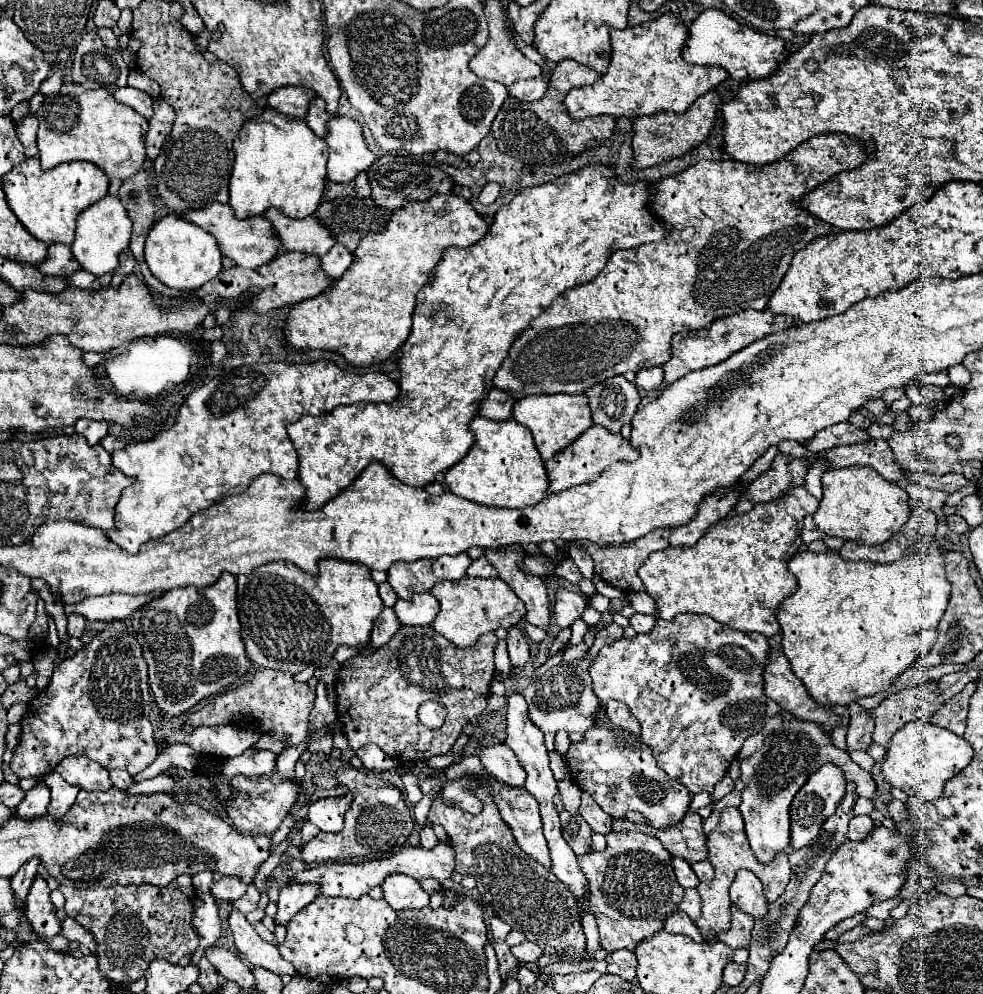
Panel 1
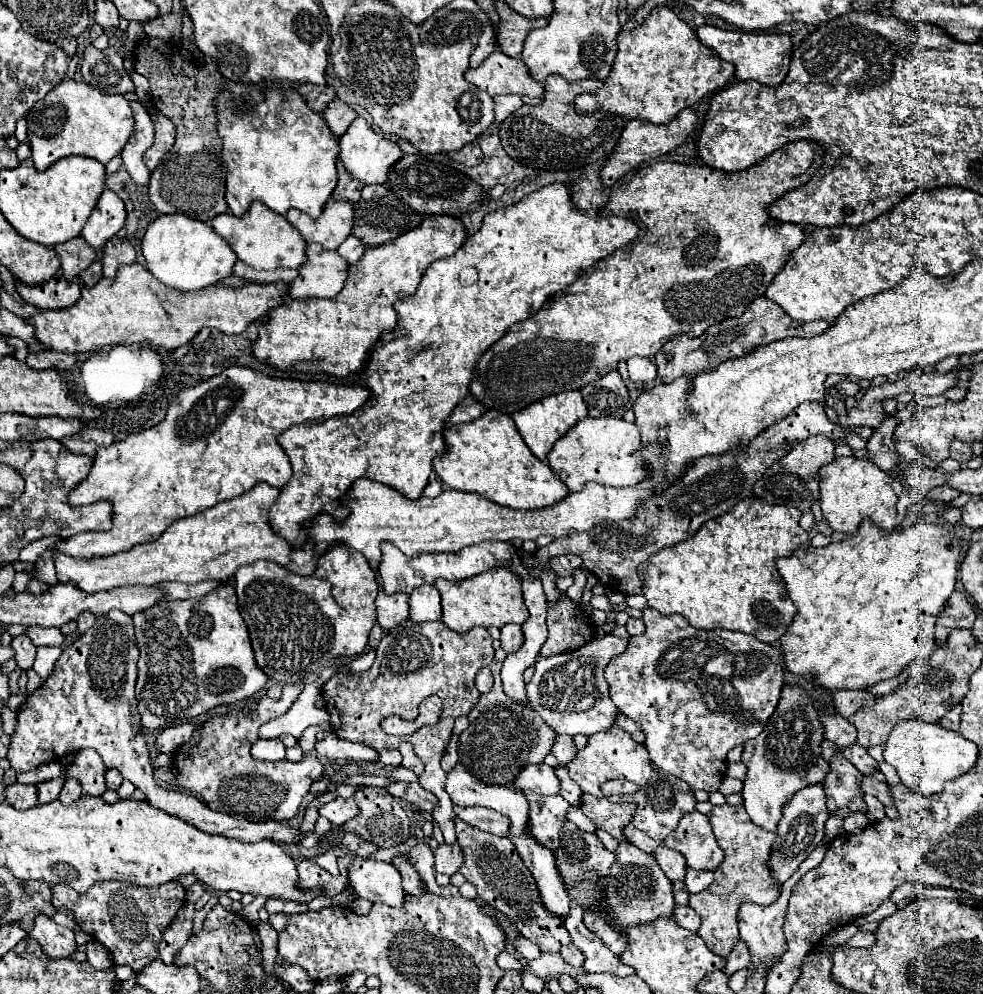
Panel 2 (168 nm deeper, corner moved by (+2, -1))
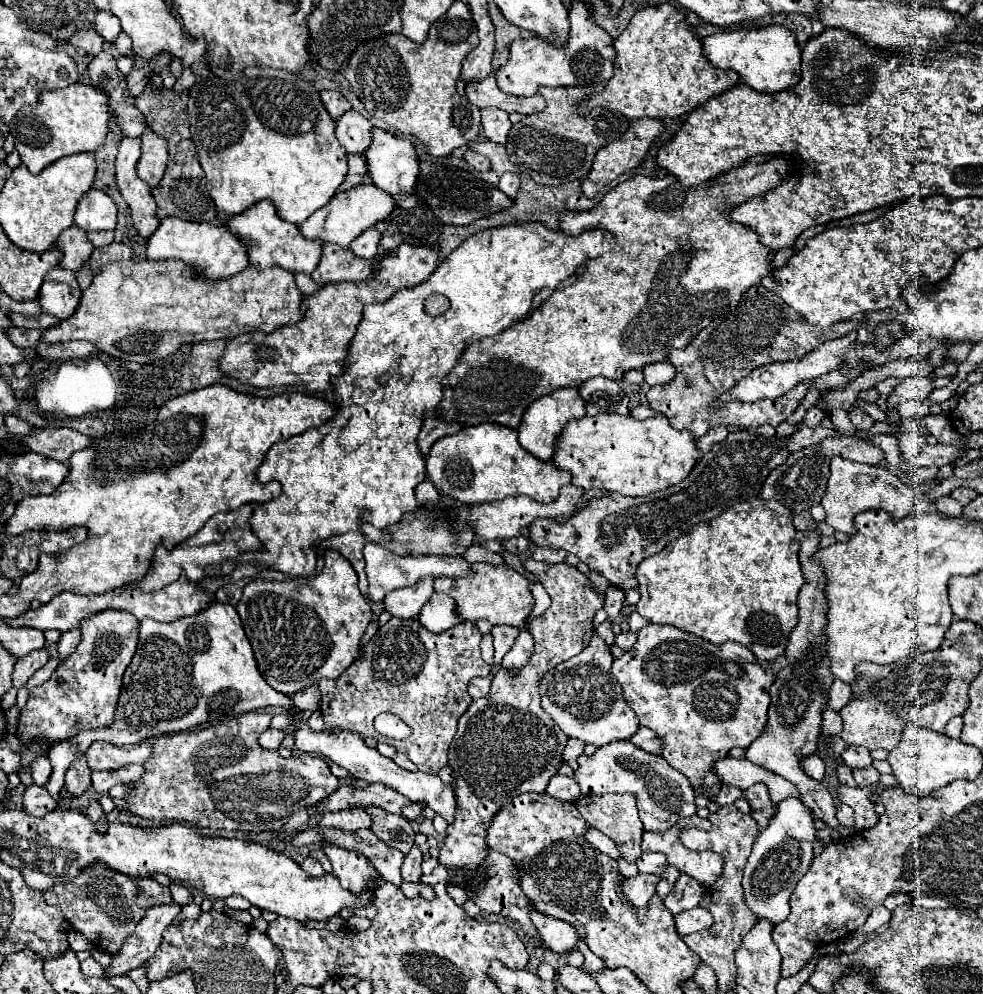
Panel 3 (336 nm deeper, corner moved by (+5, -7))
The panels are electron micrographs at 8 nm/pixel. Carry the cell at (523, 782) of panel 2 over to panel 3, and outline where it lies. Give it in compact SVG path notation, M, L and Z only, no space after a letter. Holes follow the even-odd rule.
M556 774L556 776L550 778L546 794L552 796L552 798L558 798L558 800L566 800L566 802L570 800L570 802L574 802L574 800L580 798L580 788L578 788L574 778Z

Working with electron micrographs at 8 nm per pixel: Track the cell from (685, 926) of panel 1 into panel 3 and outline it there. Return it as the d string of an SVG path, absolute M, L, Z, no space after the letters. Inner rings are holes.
M692 908L686 912L680 912L674 916L676 920L676 930L680 936L688 936L692 932L700 932L702 928L710 928L712 924L712 914L704 908Z

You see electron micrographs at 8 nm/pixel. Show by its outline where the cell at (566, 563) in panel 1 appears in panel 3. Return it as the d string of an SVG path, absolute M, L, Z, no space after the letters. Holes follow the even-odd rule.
M534 548L532 558L538 562L546 562L546 564L560 564L564 562L568 556L568 552L564 550L552 550L552 548Z

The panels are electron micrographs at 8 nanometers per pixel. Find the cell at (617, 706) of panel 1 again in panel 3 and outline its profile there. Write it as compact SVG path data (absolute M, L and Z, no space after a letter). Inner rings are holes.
M640 726L640 728L636 730L636 734L630 738L630 742L632 742L634 746L650 752L650 754L658 754L658 752L660 752L660 740L658 740L658 736L656 736L650 728Z

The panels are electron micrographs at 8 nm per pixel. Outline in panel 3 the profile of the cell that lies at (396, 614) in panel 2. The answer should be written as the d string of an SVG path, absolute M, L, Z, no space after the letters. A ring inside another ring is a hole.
M420 580L420 584L414 584L412 588L402 588L396 592L390 592L384 598L384 610L400 620L416 618L420 608L428 602L428 598L434 594L432 590L434 580Z

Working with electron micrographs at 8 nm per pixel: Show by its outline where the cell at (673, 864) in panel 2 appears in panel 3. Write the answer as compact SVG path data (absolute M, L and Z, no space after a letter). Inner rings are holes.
M648 852L648 854L642 854L642 856L640 856L640 860L636 862L636 866L638 866L638 870L644 872L644 874L662 876L662 872L664 872L666 866L668 866L668 860L666 860L666 856L660 854L660 852L654 852L654 854Z

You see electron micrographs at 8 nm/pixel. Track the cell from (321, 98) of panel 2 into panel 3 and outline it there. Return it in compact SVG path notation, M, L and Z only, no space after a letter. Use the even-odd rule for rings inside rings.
M322 90L320 92L320 100L324 104L324 108L328 110L328 114L338 120L346 110L350 110L350 102L340 94L340 92L334 92L334 90Z

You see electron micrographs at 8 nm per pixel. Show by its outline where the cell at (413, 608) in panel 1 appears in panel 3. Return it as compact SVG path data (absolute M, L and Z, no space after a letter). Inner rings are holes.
M434 594L420 610L418 614L418 622L432 630L432 632L444 632L448 628L452 628L454 624L460 622L460 618L456 616L456 608L454 608L454 600L444 596L444 594Z

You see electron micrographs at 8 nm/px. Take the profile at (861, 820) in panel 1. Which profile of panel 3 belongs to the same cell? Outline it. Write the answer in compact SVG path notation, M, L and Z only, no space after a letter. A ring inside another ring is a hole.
M842 804L842 806L838 808L836 818L838 818L838 822L840 822L842 826L854 826L854 810L852 810L850 806L846 806L846 804Z

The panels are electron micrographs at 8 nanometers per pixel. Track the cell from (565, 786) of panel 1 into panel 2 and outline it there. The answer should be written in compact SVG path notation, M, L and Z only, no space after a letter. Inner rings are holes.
M573 806L573 808L567 812L567 818L569 818L577 828L581 828L581 830L585 830L585 832L591 832L591 834L597 832L597 826L579 810L579 806Z

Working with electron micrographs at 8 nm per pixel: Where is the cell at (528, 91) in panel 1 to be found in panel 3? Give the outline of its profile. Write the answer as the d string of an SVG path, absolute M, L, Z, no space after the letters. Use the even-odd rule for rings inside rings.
M484 108L482 110L482 128L486 138L490 138L492 142L498 144L506 144L506 136L510 130L510 120L508 120L508 112L500 110L500 108Z

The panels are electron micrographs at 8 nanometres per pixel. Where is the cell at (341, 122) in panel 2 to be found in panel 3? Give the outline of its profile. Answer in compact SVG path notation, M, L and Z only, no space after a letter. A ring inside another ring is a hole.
M348 110L336 120L336 138L348 154L362 154L370 144L372 124L362 114Z

